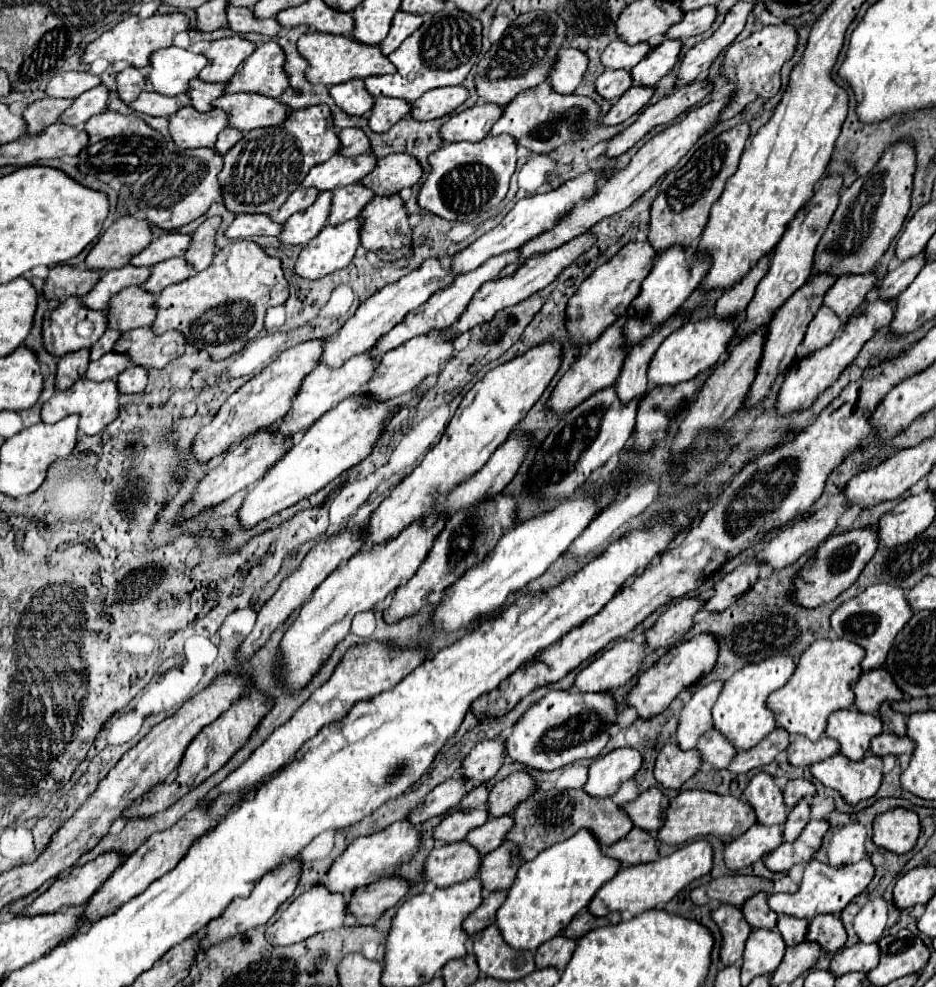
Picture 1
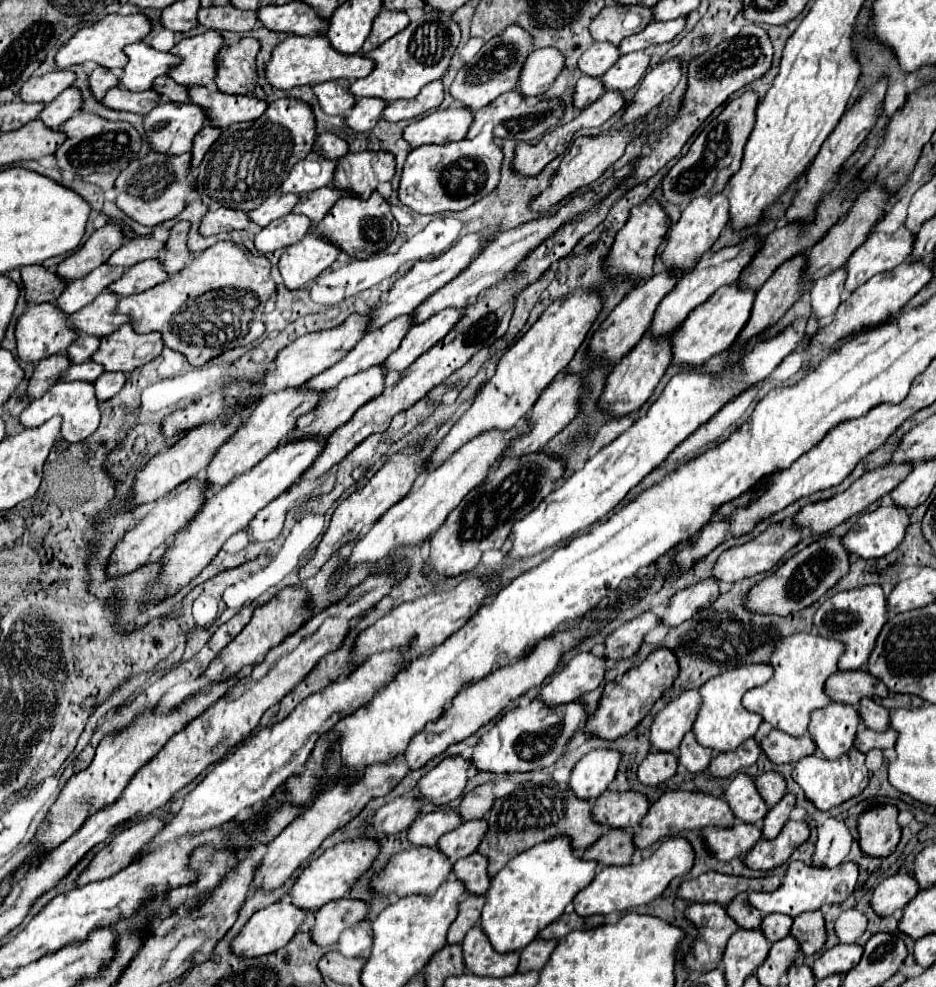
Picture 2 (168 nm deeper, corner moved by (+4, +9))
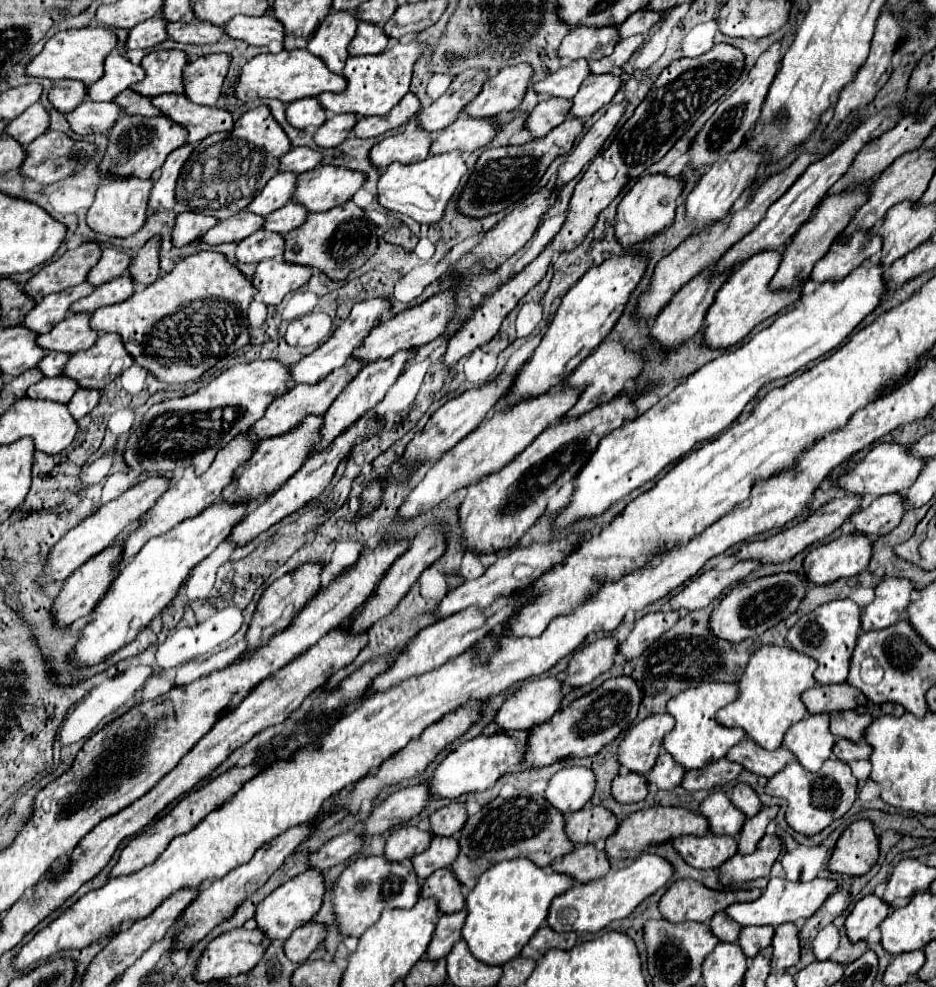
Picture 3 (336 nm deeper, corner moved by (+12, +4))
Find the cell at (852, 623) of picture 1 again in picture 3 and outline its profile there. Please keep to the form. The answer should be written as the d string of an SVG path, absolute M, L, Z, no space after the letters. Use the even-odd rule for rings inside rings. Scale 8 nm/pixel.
M835 599L831 603L817 607L817 611L803 615L795 623L795 627L791 627L787 639L791 641L793 649L817 659L819 667L815 671L815 679L823 685L829 685L847 681L849 659L853 655L853 647L857 645L859 631L861 631L861 607L851 599Z

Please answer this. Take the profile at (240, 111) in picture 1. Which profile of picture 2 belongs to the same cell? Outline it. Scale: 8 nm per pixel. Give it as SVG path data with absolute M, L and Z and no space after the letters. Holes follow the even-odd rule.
M187 86L189 100L201 106L215 128L227 128L235 122L259 118L267 110L267 102L253 96L229 96L219 90L207 92L203 86Z

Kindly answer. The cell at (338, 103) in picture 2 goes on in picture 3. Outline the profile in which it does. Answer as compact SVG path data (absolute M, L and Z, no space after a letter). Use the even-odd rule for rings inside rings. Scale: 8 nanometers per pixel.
M299 99L287 105L287 119L297 129L321 127L327 121L327 111L321 111L317 99Z

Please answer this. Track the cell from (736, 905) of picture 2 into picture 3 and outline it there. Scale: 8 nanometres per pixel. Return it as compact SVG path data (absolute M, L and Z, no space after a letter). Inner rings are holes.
M719 911L717 915L713 915L709 927L721 941L727 941L727 943L735 943L741 933L741 925L733 923L733 919L725 915L725 911Z

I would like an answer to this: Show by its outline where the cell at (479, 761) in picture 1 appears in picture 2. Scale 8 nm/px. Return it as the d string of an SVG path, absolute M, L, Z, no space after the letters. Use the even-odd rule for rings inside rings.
M461 756L445 758L417 782L417 796L431 804L449 804L459 798L467 784L469 760Z

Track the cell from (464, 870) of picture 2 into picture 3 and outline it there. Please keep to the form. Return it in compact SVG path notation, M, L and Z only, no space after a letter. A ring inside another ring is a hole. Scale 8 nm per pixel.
M439 869L427 877L421 887L421 897L435 897L441 913L455 913L465 907L463 887L453 879L453 871L449 869Z

